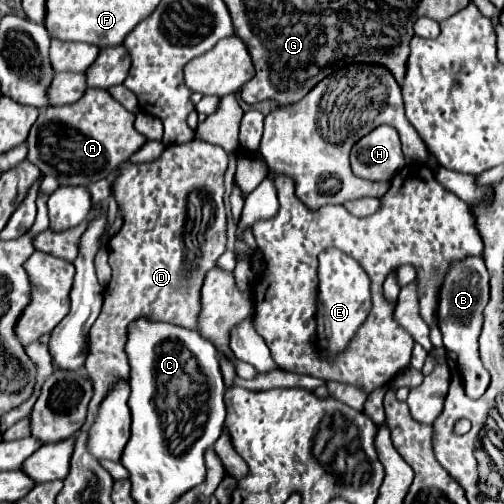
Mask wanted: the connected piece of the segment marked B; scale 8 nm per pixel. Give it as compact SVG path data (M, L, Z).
M466 257L464 261L456 263L440 291L440 303L438 303L438 327L442 331L443 346L458 355L458 371L462 379L466 381L464 389L470 399L478 399L490 383L490 375L484 369L480 357L478 357L478 337L482 329L482 313L488 305L490 287L488 287L488 271L482 261L482 257Z

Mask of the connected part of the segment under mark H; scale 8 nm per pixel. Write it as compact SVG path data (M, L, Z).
M390 125L376 127L364 135L350 151L354 175L368 181L388 181L404 167L398 131Z

